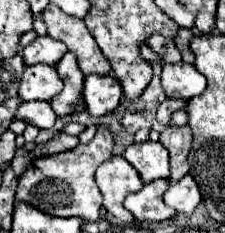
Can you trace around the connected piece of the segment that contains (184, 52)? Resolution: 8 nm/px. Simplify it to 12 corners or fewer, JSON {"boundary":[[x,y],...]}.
{"boundary":[[179,28],[179,34],[173,38],[179,48],[183,62],[193,62],[189,50],[189,38],[193,30]]}

